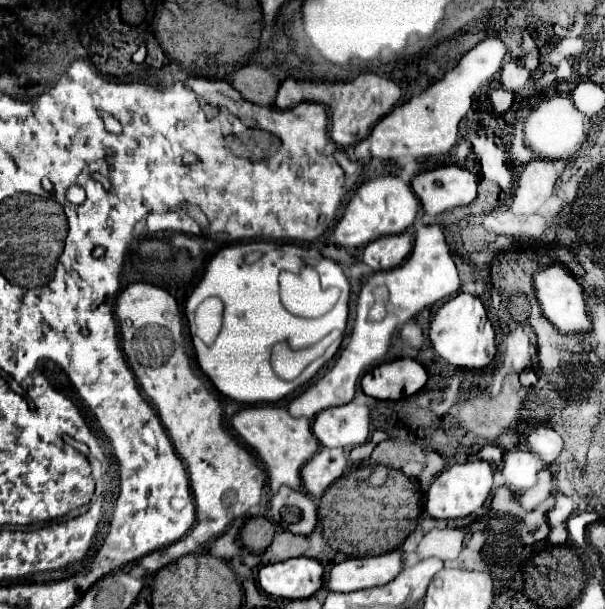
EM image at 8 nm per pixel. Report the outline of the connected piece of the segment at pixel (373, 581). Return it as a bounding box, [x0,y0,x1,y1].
[326,547,404,593]

